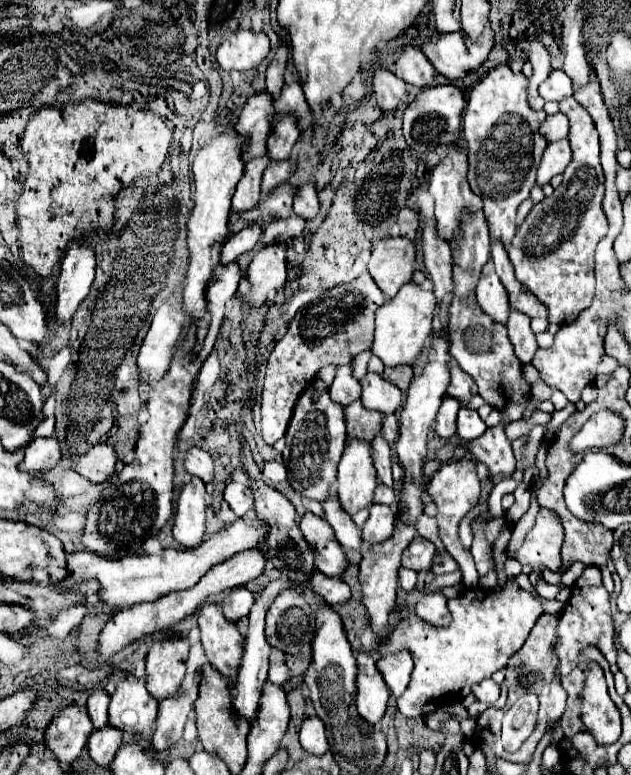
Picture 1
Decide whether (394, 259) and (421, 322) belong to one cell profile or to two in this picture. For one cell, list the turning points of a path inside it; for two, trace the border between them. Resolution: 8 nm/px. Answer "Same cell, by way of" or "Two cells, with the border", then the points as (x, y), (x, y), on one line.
Two cells, with the border (388, 299), (395, 297), (398, 294), (398, 291), (400, 291), (400, 289), (404, 285), (406, 285), (406, 283), (409, 283), (412, 280)

